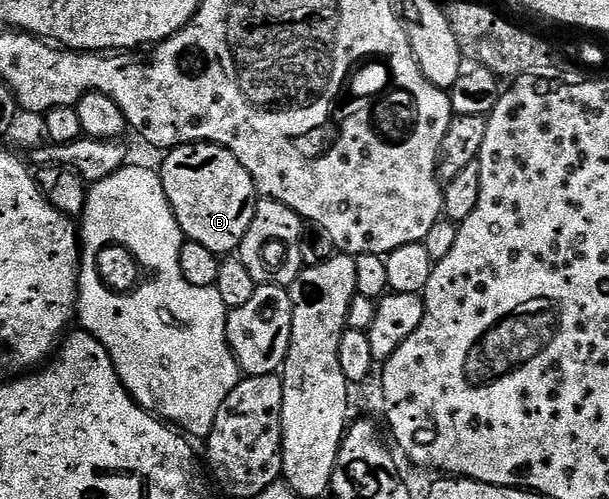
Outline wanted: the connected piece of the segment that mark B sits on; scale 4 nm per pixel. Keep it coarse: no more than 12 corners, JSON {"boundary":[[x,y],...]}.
{"boundary":[[175,146],[160,169],[183,235],[230,256],[256,187],[232,152]]}

